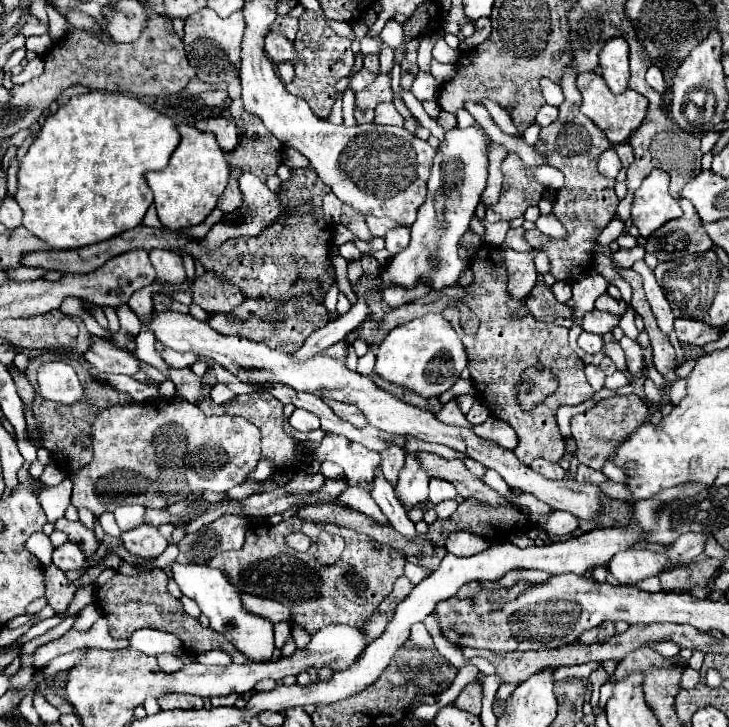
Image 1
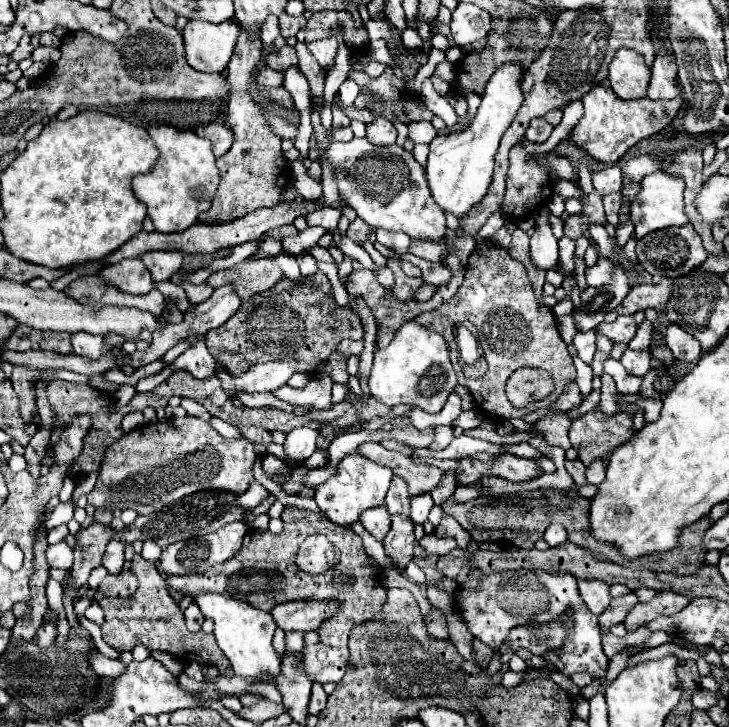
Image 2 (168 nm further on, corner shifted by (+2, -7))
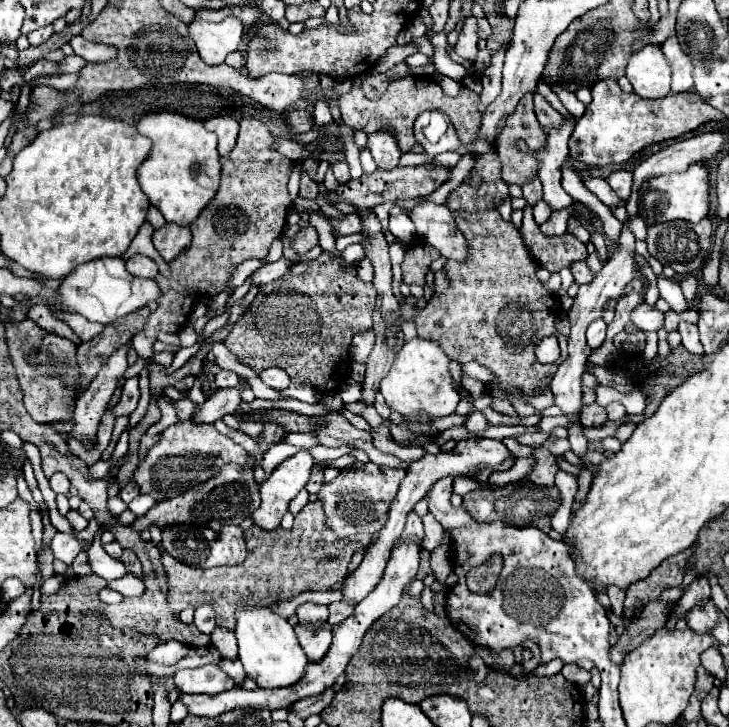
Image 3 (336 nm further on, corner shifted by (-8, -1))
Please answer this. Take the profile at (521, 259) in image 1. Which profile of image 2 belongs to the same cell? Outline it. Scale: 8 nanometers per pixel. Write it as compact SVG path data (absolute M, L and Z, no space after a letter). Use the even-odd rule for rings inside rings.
M540 207L534 213L534 221L538 223L538 231L530 237L532 261L542 269L552 269L558 263L558 241L550 231L548 207Z

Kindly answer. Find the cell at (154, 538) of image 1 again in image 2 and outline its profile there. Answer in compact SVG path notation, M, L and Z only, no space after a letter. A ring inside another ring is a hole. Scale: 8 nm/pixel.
M120 541L108 543L106 553L102 557L102 567L106 567L110 575L120 575L122 573L122 567L124 567L124 547L126 547L126 543L120 543Z

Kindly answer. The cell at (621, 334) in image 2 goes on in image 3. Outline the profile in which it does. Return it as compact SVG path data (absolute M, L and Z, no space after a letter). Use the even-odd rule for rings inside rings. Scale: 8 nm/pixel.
M642 303L640 307L636 307L632 313L630 313L630 321L636 329L640 331L658 331L664 323L664 313L660 313L656 307L650 307L646 303Z

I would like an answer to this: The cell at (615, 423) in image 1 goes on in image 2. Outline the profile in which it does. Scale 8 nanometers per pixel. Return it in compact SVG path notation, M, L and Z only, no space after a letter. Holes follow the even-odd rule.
M594 409L578 417L570 425L568 435L572 447L578 449L580 461L590 465L594 459L602 459L632 437L632 417L626 413L606 417L600 409Z

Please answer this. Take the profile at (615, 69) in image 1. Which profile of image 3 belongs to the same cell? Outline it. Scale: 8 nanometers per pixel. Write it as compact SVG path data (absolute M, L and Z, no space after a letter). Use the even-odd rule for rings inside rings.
M646 45L634 51L628 59L626 77L634 93L644 99L658 99L670 93L670 65L662 55L660 45Z

